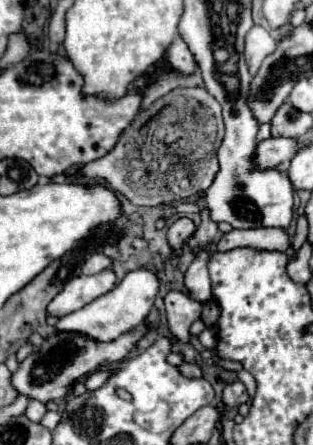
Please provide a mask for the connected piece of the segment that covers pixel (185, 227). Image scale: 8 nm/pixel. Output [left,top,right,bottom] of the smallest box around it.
[167,217,195,253]

